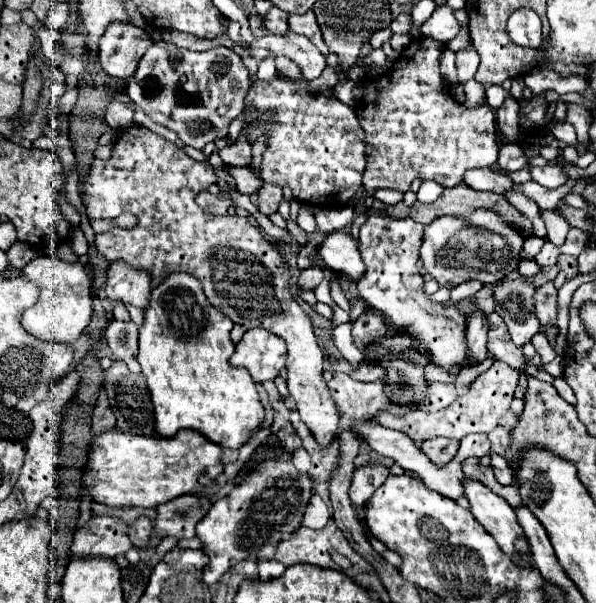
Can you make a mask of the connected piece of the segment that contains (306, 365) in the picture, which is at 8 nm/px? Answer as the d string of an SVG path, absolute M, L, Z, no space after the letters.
M131 126L119 134L117 144L113 146L113 158L111 160L97 160L93 164L89 182L85 184L85 208L87 216L93 218L117 218L125 212L131 212L137 216L137 224L133 228L111 228L105 234L99 234L95 238L99 254L103 254L109 262L113 260L125 260L133 268L145 268L151 272L151 286L157 286L161 278L169 272L189 272L197 280L201 280L203 290L211 306L221 310L225 316L229 316L235 324L243 324L245 328L261 326L277 336L281 336L287 342L289 358L287 358L287 386L289 394L295 400L295 406L301 414L301 420L309 426L309 430L315 434L317 442L329 444L333 436L339 434L337 422L339 414L335 408L333 398L327 392L327 384L323 380L323 352L315 340L313 334L313 322L309 314L297 304L297 300L289 292L289 268L283 262L281 252L277 246L263 238L261 230L249 224L247 218L239 218L238 215L222 216L203 212L195 204L195 196L205 190L205 184L217 182L217 176L209 162L195 162L191 160L181 148L177 148L173 142L165 140L163 136L143 128L143 126Z

